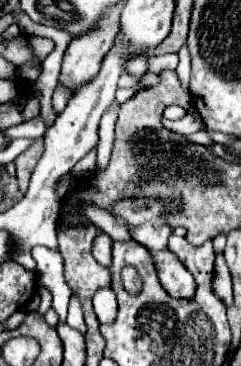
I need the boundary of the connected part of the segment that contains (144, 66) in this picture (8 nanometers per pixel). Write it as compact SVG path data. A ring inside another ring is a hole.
M142 51L142 53L138 53L134 59L130 59L128 63L126 63L126 71L130 73L130 75L134 75L138 81L142 81L142 77L148 73L148 51Z

